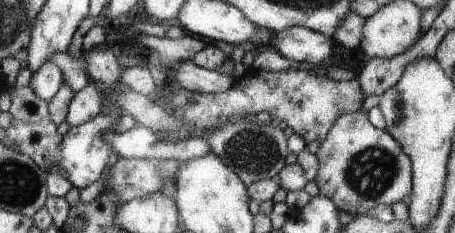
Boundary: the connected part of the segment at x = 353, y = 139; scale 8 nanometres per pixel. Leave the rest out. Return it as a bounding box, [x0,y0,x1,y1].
[314,106,411,217]

